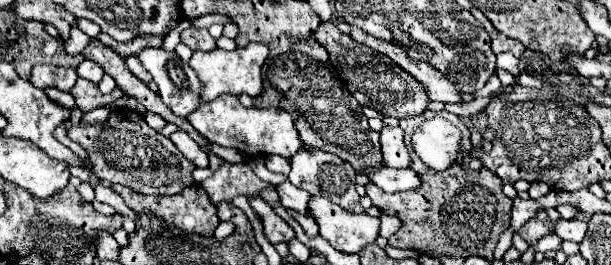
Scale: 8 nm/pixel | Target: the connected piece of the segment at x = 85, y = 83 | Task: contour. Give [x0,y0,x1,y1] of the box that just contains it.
[70,78,124,112]

